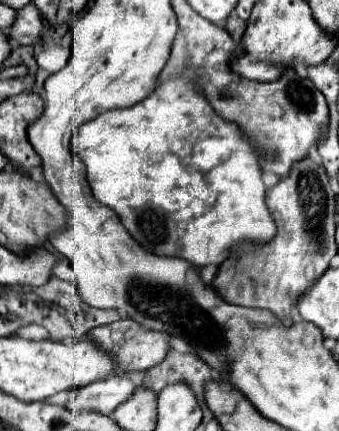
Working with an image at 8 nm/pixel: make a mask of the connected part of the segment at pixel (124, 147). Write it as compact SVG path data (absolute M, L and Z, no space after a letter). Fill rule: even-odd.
M170 79L168 83L160 83L152 95L148 95L144 101L126 107L126 109L112 109L106 111L102 115L98 115L96 119L84 123L80 127L80 131L72 137L72 153L76 153L84 165L86 165L86 175L90 181L90 189L94 193L94 197L106 205L112 207L124 227L128 229L128 233L148 251L158 253L158 255L176 255L182 257L198 267L204 265L220 265L226 257L228 251L238 243L238 241L252 241L252 243L266 243L268 239L272 239L272 235L276 233L276 223L272 223L272 215L264 203L266 197L266 187L262 183L262 171L258 165L258 157L254 155L250 141L246 137L240 135L240 131L236 131L236 127L232 127L232 123L224 123L214 111L212 107L208 107L208 103L204 103L204 95L200 95L200 91L196 91L196 87L192 85L192 81L188 79Z

